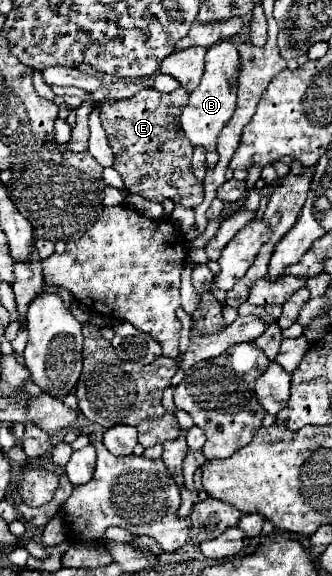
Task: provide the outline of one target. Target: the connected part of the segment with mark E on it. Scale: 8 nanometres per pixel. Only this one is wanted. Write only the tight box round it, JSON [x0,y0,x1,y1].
[100,88,202,208]

